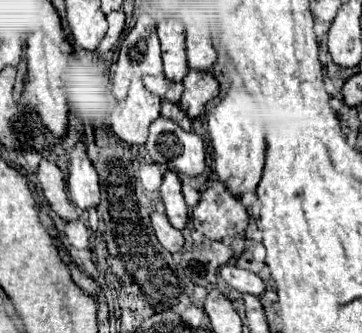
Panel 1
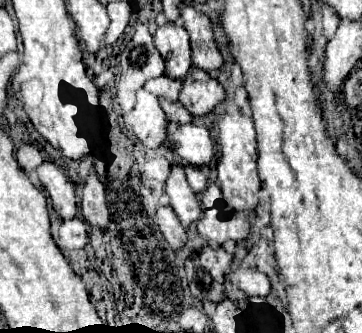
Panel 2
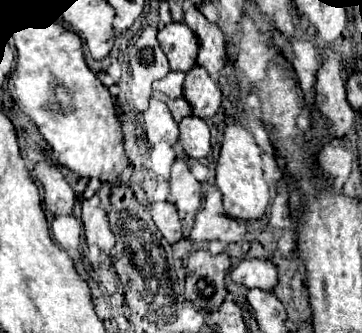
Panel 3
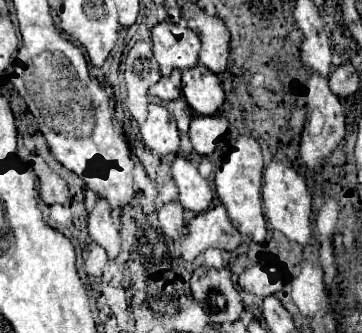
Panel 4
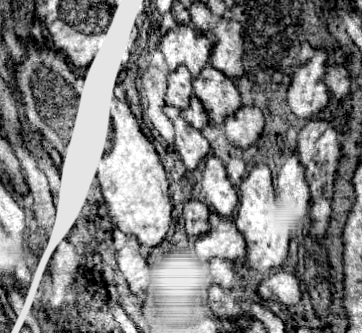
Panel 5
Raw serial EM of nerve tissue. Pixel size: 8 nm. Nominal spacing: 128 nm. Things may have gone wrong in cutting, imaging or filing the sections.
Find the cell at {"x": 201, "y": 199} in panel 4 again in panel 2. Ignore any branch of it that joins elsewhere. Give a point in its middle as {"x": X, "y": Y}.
{"x": 183, "y": 200}

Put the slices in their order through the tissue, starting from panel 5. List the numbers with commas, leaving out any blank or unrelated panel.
5, 4, 3, 2, 1

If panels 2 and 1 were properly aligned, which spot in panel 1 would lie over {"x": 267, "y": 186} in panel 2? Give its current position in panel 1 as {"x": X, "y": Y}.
{"x": 265, "y": 191}

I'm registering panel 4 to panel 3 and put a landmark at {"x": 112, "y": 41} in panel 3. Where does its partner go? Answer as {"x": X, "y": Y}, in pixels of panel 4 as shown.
{"x": 108, "y": 44}

